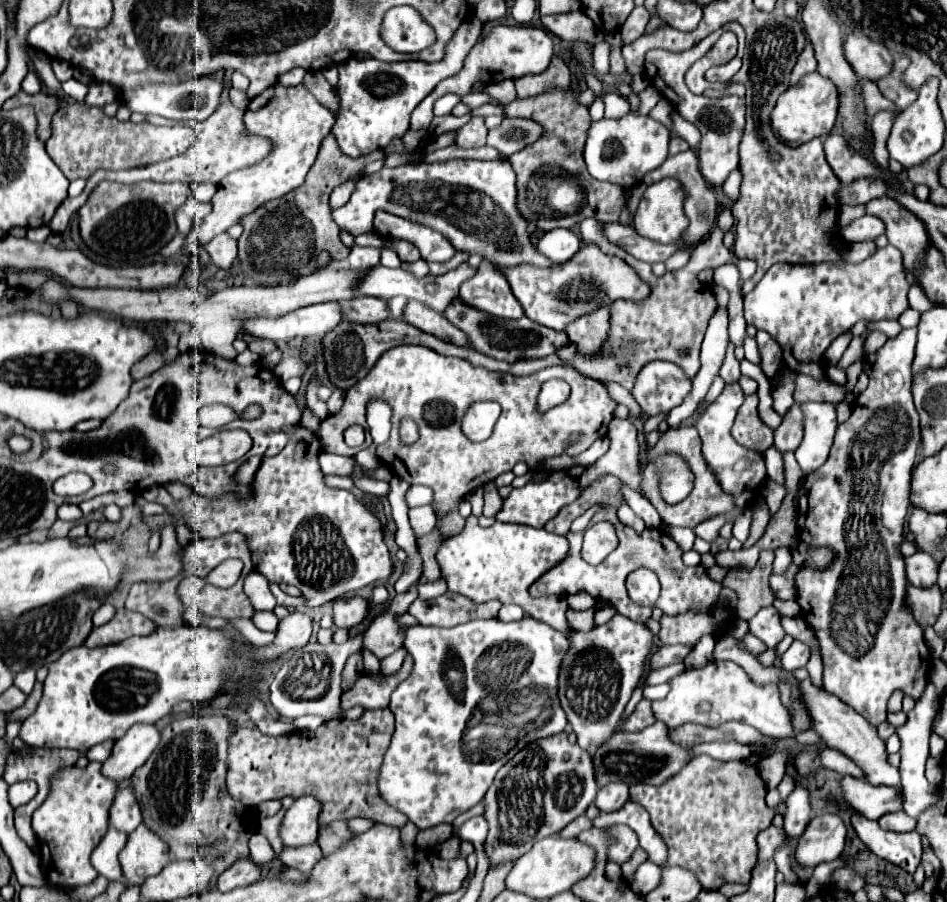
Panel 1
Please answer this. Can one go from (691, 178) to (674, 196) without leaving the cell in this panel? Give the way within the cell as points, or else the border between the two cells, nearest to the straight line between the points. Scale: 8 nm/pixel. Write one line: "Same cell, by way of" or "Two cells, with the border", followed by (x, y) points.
Two cells, with the border (648, 185), (655, 184), (666, 178), (673, 178), (681, 182), (681, 187), (685, 192), (683, 211), (689, 222), (687, 230), (684, 230), (682, 235)

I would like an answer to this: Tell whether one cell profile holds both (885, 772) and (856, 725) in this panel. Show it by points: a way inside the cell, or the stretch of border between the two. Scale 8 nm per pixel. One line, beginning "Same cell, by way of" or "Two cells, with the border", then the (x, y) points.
Same cell, by way of (868, 737)

